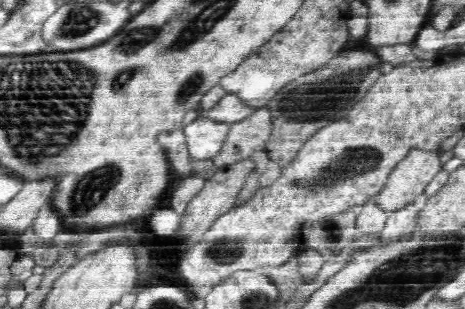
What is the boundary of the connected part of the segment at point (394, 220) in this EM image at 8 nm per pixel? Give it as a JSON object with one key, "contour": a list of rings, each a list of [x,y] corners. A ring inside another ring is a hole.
{"contour":[[[422,194],[404,204],[402,208],[392,210],[382,230],[381,241],[398,240],[402,235],[412,232],[416,216],[425,209],[426,201]]]}

